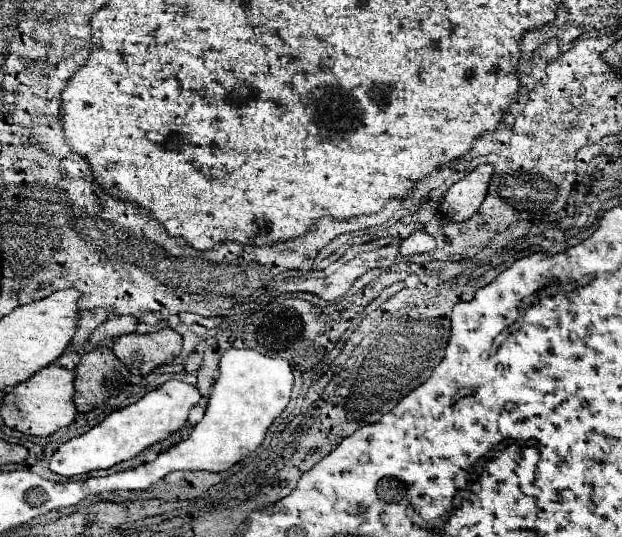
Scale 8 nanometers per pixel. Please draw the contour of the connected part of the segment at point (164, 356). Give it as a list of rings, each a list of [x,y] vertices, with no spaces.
[[[163,328],[153,334],[123,334],[113,340],[115,356],[125,362],[131,374],[149,374],[161,364],[173,362],[183,346],[183,338],[171,330]]]

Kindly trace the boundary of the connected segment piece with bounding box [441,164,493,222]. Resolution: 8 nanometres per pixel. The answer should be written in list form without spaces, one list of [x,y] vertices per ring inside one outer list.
[[[481,164],[469,176],[451,186],[441,202],[441,214],[445,216],[445,220],[465,222],[467,218],[471,218],[487,196],[491,174],[493,164]]]

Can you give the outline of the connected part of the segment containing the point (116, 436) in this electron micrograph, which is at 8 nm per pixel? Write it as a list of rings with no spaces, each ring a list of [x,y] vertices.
[[[169,380],[161,388],[147,392],[135,404],[111,412],[109,416],[105,416],[103,422],[99,422],[89,432],[85,432],[77,438],[71,438],[63,446],[59,446],[49,462],[49,468],[55,474],[71,478],[77,474],[111,468],[123,460],[129,460],[129,458],[137,456],[139,452],[143,452],[145,448],[149,448],[151,444],[161,442],[171,432],[179,430],[187,422],[189,410],[195,408],[199,404],[199,400],[201,400],[201,394],[195,386],[181,382],[181,380]]]

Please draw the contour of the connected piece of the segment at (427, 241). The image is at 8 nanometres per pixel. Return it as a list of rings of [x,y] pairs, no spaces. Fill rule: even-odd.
[[[425,230],[413,232],[409,238],[401,242],[401,254],[403,256],[413,256],[413,254],[423,254],[435,250],[435,238],[427,234]]]

